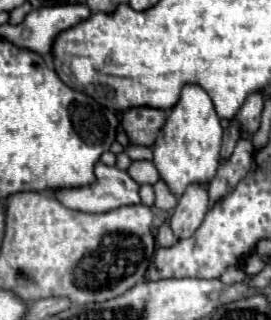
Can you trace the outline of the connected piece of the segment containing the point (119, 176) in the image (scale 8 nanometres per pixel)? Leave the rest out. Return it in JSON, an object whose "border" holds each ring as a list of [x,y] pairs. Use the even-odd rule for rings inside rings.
{"border":[[[97,163],[95,177],[97,181],[93,185],[79,189],[61,189],[55,193],[55,197],[65,207],[83,213],[105,213],[123,205],[141,203],[139,183],[133,181],[127,171]]]}

